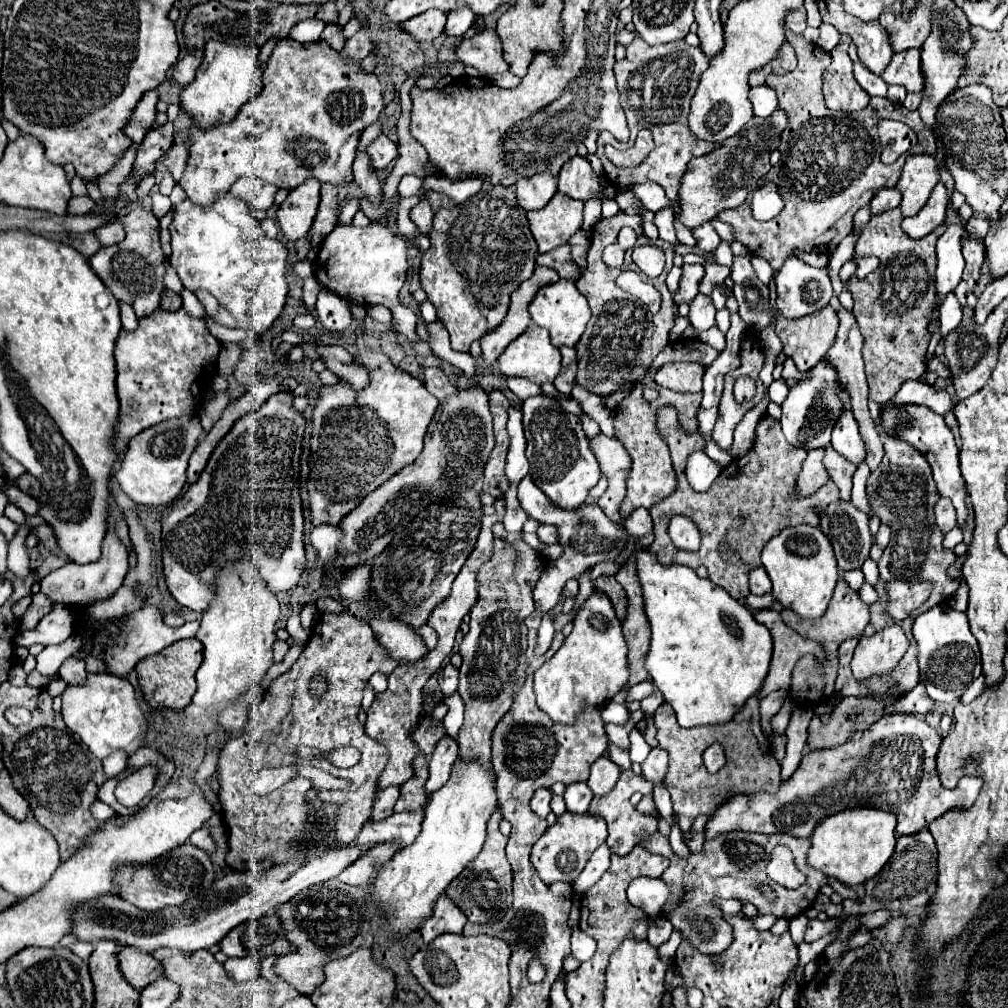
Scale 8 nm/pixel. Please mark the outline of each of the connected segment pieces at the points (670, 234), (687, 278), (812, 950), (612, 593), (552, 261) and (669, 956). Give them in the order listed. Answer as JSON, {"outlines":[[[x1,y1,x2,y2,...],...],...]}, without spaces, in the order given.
{"outlines":[[[664,207,662,211,658,211,656,213,656,217,654,217,654,223,656,223,656,227,658,227,658,231,660,231,660,239,664,239,664,241,668,241,670,245,678,245,680,241,678,241,678,237,676,237,676,229,674,229,674,211,672,211,672,207]],[[682,265,682,277,680,277,680,291,674,295,676,303,690,303,698,295,700,279,704,277,702,265]],[[841,928,835,929,832,933,829,933,825,937,815,941,813,943,802,942,798,945,799,963,796,971,796,982,801,985,803,982,803,970,805,965,811,960,817,959,820,956,826,946,836,940]],[[598,577,594,581,594,587,600,591,606,591,606,595,610,597,610,601,616,609,618,621,624,621,624,617,626,617,626,591,624,591,624,587,614,577]],[[560,245,558,249,554,249,550,253,538,255,538,265,552,267,562,279,576,281,580,277,580,269,570,257,570,245]],[[673,930,670,939,658,948,661,961,665,964,672,963,675,953,682,941,683,939,680,931]]]}

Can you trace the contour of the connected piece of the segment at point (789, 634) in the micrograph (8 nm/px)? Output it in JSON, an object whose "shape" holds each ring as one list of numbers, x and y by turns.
{"shape":[[768,609,758,611,754,615,754,619,770,629,772,643,774,643,770,671,766,675,766,683,762,683,762,691,758,691,758,695,756,695,758,699,766,697,768,693,772,693,776,689,788,689,794,663,802,655,812,653,818,663,826,661,824,647,820,647,816,641,800,637,796,631,792,631,790,627,786,627,784,621,780,619,780,615,776,611,768,611]]}

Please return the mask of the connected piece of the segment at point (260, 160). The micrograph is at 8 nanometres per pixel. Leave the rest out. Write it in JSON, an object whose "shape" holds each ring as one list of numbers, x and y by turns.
{"shape":[[284,39,280,43,276,43,270,59,268,59,268,65,264,69,264,89,254,97,250,99,248,103,244,103,238,111,238,115,234,117,232,123,228,125,218,125,218,127,212,127,208,131,202,131,198,127,190,127,182,133,176,135,176,143,186,143,188,145,188,151,190,151,190,157,188,157,188,165,184,169,184,175,182,179,178,181,178,185,186,191,188,199,194,201,194,205,200,205,200,207,212,207,214,205,214,199,218,199,220,193,228,193,232,183,238,181,240,177,260,177,262,181,268,181,270,185,278,187,278,189,294,189,298,187,300,183,304,183,306,179,318,179,320,183,330,183,334,187,342,187,346,183,352,181,352,163,356,159,356,145,358,145,358,135,372,123,378,121,380,117,380,111,384,109,384,103,382,103,382,93,380,93,380,83,378,83,378,77,376,75,366,75,360,71,360,65,348,65,342,61,342,57,338,55,338,51,330,49,328,43,322,43,322,41,316,41,316,43,310,43,310,45,304,45,304,43,298,43,298,41,292,41,292,39]]}

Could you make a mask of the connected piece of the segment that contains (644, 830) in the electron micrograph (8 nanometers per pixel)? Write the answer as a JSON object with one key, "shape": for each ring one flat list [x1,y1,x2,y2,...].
{"shape":[[632,769,628,771,622,771,620,775,620,781,616,783,614,791,604,795,604,797,594,797,590,807,588,807,588,813,590,815,596,815,596,817,602,817,606,823,608,823,608,839,606,839,606,845,610,849,610,853,616,853,616,855,626,855,630,853,630,849,646,835,652,835,656,829,658,829,658,821,654,817,646,817,642,813,638,813,632,803,630,803,630,797,632,793,652,793,652,783,646,781,644,777,636,775]]}

